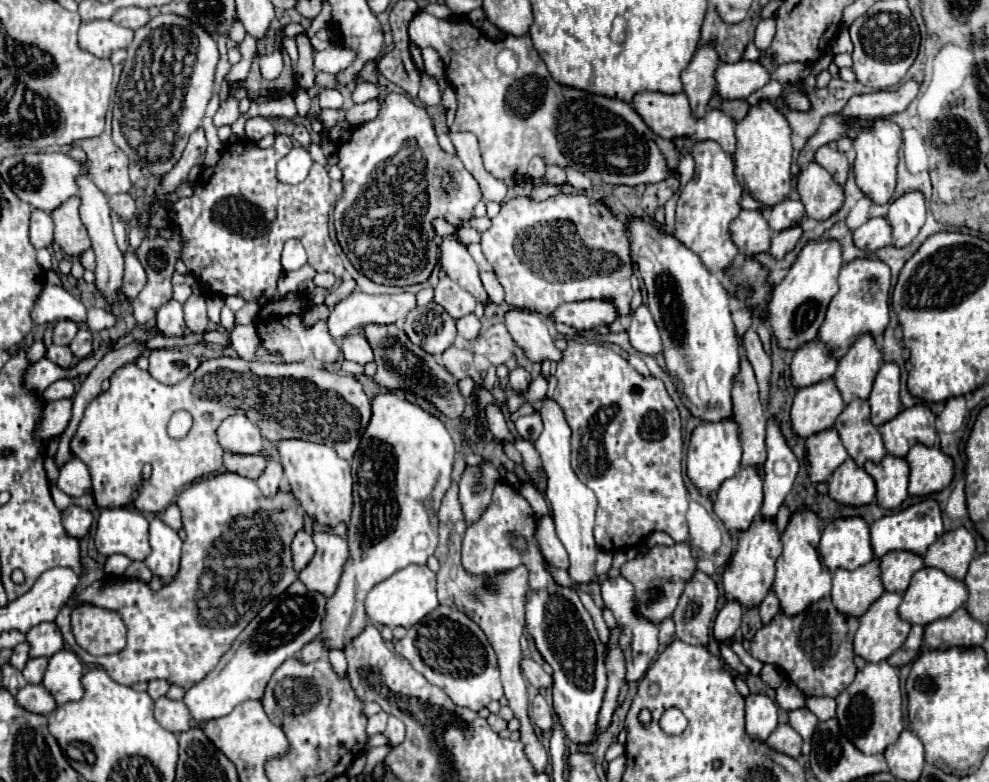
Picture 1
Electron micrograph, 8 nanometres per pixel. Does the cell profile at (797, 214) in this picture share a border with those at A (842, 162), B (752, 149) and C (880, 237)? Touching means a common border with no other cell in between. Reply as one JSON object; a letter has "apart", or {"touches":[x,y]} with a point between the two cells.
{"A":"apart","B":{"touches":[776,203]},"C":"apart"}

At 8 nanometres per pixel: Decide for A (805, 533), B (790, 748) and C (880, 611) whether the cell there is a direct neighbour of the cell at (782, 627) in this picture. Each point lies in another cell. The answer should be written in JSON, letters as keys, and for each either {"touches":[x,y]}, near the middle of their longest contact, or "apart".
{"A":{"touches":[804,609]},"B":"apart","C":{"touches":[853,637]}}

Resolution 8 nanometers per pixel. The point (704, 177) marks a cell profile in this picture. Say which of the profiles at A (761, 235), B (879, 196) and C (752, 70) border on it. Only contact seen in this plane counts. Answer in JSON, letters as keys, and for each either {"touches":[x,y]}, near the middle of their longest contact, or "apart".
{"A":{"touches":[731,234]},"B":"apart","C":"apart"}

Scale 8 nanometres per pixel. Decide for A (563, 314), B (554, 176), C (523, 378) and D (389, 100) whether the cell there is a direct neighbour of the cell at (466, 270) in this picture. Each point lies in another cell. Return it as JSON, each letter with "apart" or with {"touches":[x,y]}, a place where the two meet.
{"A":"apart","B":"apart","C":"apart","D":{"touches":[438,253]}}

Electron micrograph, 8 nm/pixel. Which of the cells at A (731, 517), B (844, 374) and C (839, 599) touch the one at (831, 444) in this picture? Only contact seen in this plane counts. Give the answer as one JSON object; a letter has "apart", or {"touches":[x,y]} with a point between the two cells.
{"A":"apart","B":"apart","C":"apart"}

